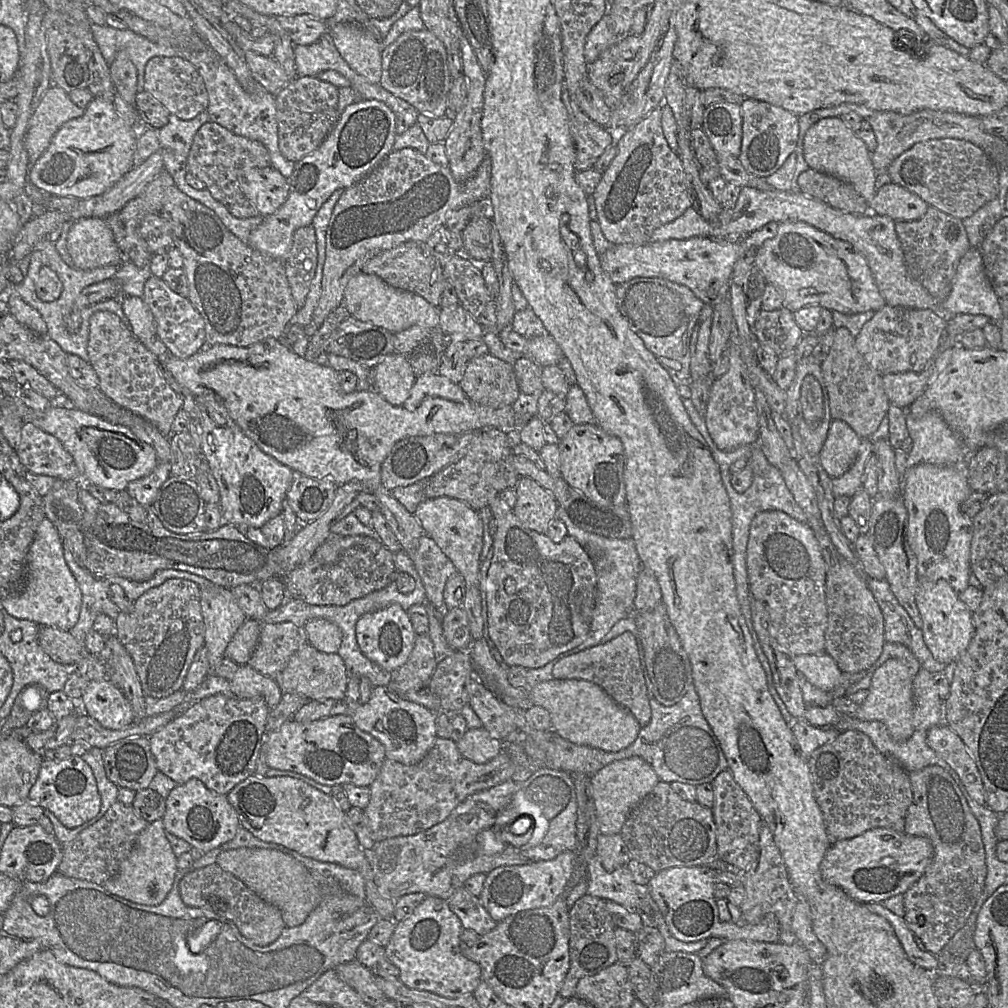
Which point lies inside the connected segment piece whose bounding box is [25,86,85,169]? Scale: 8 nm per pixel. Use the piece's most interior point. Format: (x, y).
(55, 108)

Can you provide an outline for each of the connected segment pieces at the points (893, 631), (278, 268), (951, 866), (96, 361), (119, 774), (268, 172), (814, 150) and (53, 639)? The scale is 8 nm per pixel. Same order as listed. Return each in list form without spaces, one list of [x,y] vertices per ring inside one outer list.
[[[867,578],[867,583],[884,616],[885,640],[906,646],[926,671],[944,672],[945,666],[936,662],[927,647],[922,629],[915,625],[889,584],[874,578]]]
[[[174,184],[165,189],[160,214],[172,230],[174,247],[181,252],[189,283],[189,300],[201,314],[208,346],[216,344],[248,347],[265,338],[279,339],[298,312],[282,261],[260,253],[243,243],[222,223],[216,213],[190,198]]]
[[[931,765],[909,774],[913,798],[905,817],[905,833],[929,839],[934,854],[924,874],[903,894],[904,918],[915,936],[923,941],[925,949],[937,956],[954,934],[966,924],[985,887],[987,877],[985,849],[980,824],[962,790],[946,770]]]
[[[94,312],[89,318],[87,352],[89,363],[99,377],[99,389],[116,404],[143,417],[170,437],[174,418],[183,409],[184,401],[167,382],[156,356],[132,334],[128,324],[112,312]]]
[[[149,737],[117,741],[102,751],[107,778],[119,788],[135,792],[149,787],[158,772]]]
[[[272,166],[242,168],[238,174],[239,186],[262,217],[275,213],[287,200],[288,179]]]
[[[825,118],[812,125],[803,139],[803,156],[809,168],[837,177],[853,188],[870,203],[877,190],[877,171],[866,144],[842,118]]]
[[[40,626],[38,641],[50,658],[65,666],[77,666],[89,653],[69,631],[56,627]]]

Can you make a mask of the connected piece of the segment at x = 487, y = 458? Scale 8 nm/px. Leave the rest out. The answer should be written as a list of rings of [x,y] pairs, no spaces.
[[[485,428],[477,432],[467,453],[459,461],[424,479],[426,498],[450,497],[461,500],[478,511],[488,506],[504,489],[514,489],[520,476],[512,466],[513,450],[506,438],[506,432],[497,428]]]

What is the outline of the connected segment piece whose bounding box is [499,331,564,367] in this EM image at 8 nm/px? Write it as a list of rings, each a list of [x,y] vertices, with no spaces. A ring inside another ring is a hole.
[[[514,331],[501,332],[499,339],[504,347],[531,359],[540,367],[558,365],[563,352],[551,335],[525,338]]]

